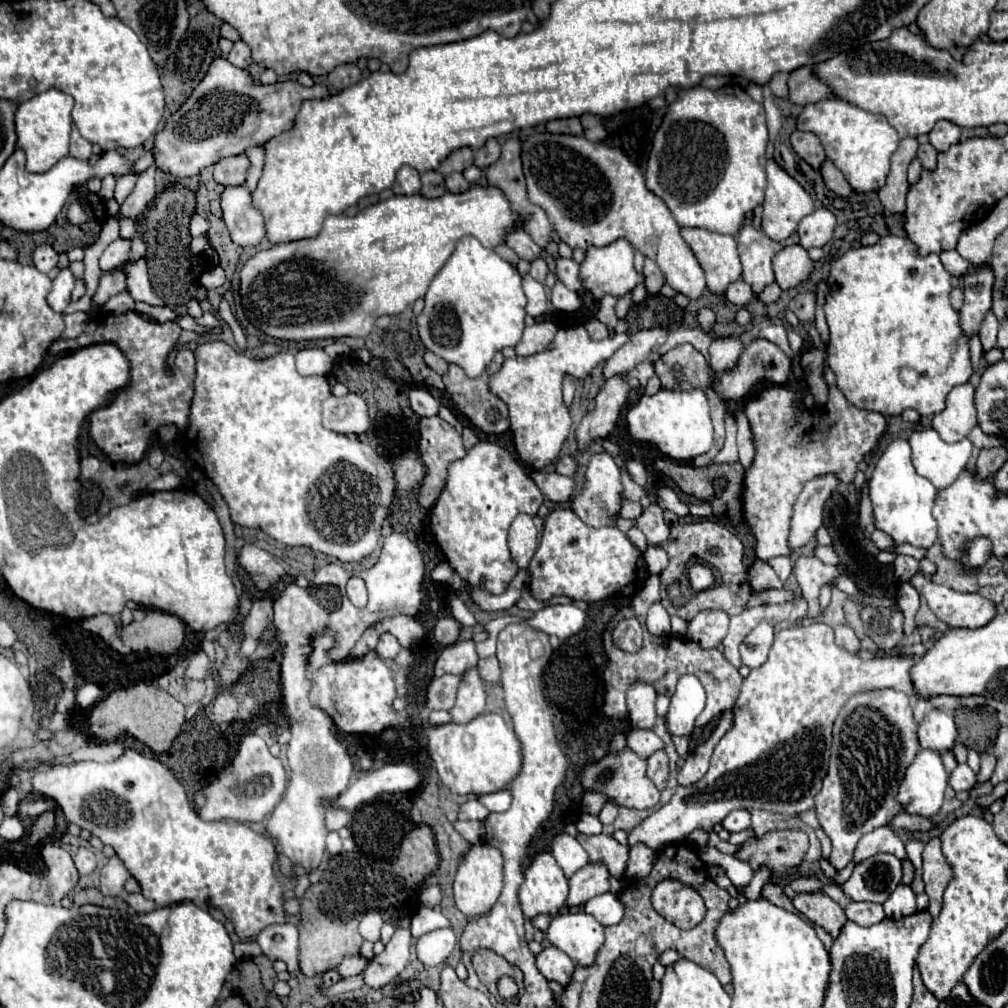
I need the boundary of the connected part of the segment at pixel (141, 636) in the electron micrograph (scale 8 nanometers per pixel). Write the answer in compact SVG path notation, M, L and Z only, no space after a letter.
M149 610L145 620L131 622L121 630L123 642L135 652L157 652L157 654L179 654L185 642L183 622L175 614Z

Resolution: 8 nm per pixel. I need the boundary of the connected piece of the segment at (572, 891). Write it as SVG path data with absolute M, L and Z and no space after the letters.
M589 862L581 870L577 870L569 880L567 906L579 906L591 900L593 896L609 892L609 878L609 870L603 862Z

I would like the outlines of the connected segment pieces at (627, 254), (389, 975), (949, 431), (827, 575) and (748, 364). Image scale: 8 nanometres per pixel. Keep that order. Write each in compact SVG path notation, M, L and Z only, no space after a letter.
M621 238L605 248L589 248L581 264L581 278L595 298L605 294L623 298L633 292L641 284L641 274L633 266L633 246Z
M397 928L391 942L385 946L385 952L367 962L363 970L365 984L371 988L379 988L399 976L409 962L409 944L411 932L405 928Z
M971 382L955 386L947 396L945 410L933 416L933 428L945 442L959 442L967 438L971 428L977 426L973 394L975 388Z
M801 556L795 563L795 575L803 598L809 604L807 618L815 618L819 614L819 590L823 586L835 586L839 578L839 570L835 566L825 566L816 556Z
M757 338L753 340L741 354L741 358L737 360L737 364L729 370L717 372L715 374L715 382L713 382L713 390L723 398L723 400L737 400L737 398L745 398L753 392L755 386L759 384L785 384L787 378L791 374L791 362L789 358L783 354L783 350L779 346L775 346L769 340Z

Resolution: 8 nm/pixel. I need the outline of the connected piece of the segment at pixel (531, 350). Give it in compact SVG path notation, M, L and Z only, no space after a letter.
M539 322L525 328L523 340L515 346L517 356L531 356L549 350L553 338L557 334L557 326L553 322Z

